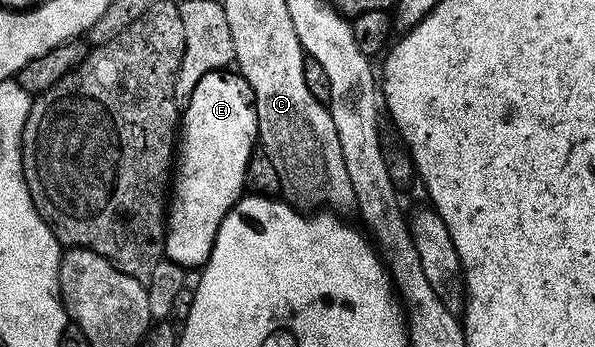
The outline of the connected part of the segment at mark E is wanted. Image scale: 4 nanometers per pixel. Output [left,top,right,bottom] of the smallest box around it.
[163,71,259,271]

